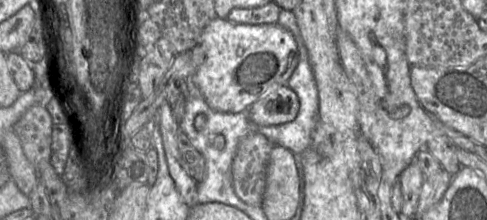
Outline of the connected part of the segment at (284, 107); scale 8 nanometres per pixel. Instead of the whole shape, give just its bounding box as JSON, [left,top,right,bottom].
[246,85,300,126]

